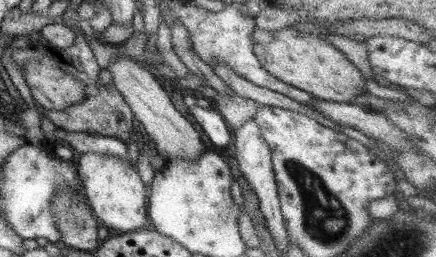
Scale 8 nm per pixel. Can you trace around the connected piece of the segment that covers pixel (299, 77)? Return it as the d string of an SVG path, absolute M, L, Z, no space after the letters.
M255 27L251 36L255 56L266 72L285 84L294 86L316 99L348 103L367 94L366 78L362 72L331 42L292 27L265 31Z

